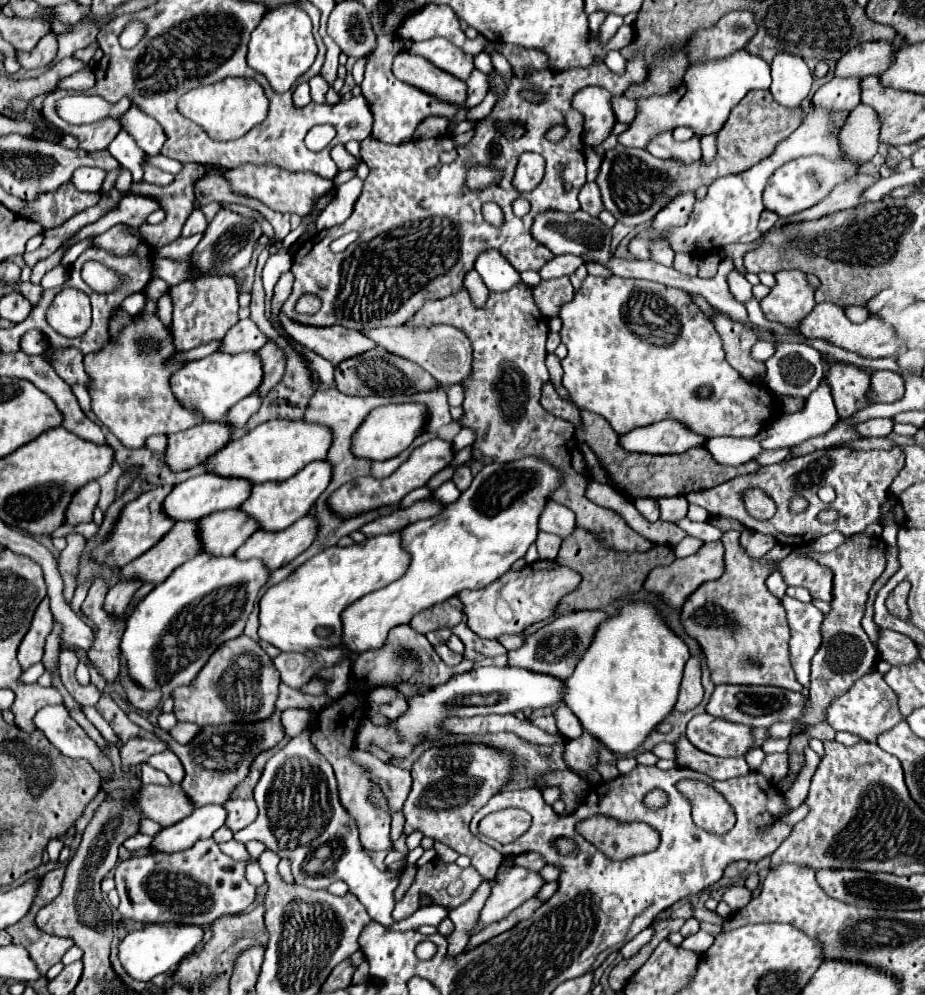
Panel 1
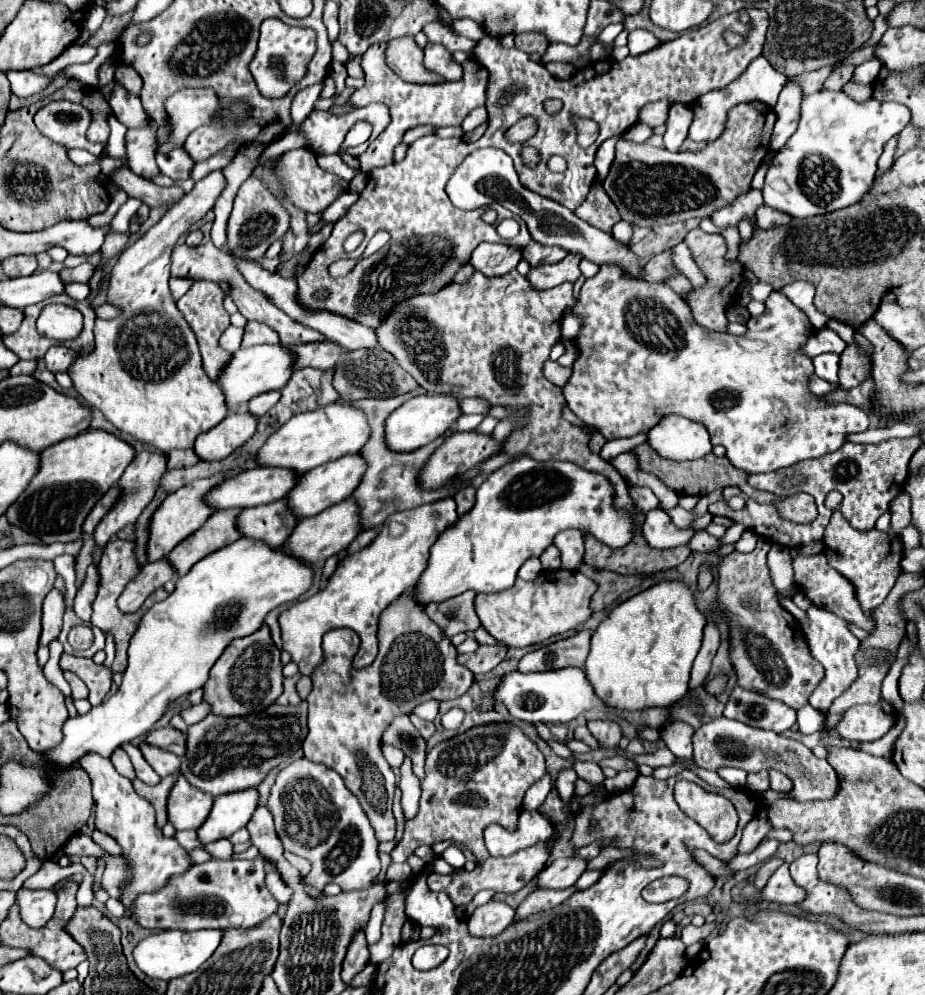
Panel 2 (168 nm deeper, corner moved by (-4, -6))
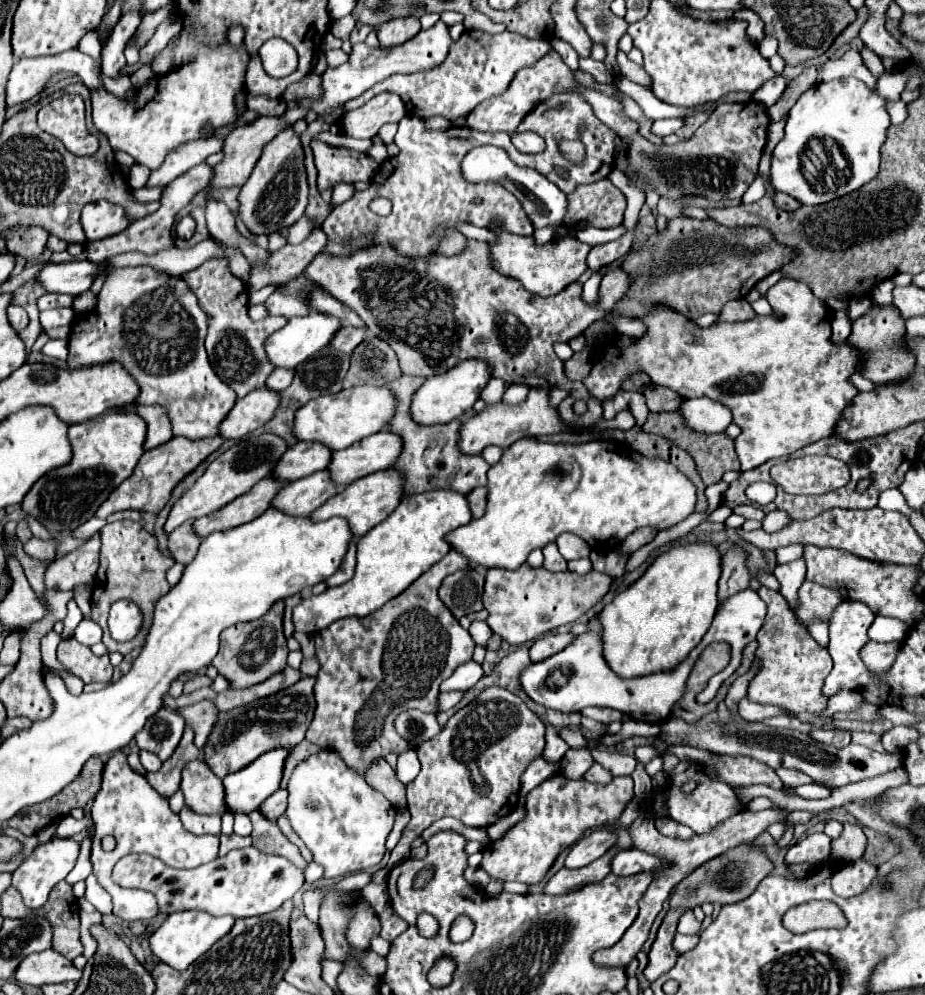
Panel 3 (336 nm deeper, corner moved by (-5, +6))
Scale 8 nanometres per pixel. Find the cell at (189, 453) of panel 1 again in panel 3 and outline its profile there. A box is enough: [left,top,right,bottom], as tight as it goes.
[221,388,279,438]

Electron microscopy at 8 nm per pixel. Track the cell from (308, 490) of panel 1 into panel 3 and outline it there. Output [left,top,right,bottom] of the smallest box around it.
[329,430,403,486]

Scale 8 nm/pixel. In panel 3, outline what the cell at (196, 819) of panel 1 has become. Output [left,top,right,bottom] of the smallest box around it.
[223,748,289,814]

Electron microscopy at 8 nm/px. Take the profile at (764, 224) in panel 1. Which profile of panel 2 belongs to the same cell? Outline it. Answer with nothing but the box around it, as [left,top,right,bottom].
[758,204,792,230]

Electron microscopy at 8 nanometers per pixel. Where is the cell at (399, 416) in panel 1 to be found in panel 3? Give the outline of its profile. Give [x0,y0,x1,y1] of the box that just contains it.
[411,360,491,424]

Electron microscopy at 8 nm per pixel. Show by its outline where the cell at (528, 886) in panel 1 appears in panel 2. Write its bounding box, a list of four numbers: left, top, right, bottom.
[536,858,586,890]

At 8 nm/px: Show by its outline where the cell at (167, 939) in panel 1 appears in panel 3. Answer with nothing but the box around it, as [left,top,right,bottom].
[149,910,235,970]

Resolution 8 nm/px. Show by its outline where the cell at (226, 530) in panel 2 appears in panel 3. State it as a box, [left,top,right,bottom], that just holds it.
[195,478,287,536]

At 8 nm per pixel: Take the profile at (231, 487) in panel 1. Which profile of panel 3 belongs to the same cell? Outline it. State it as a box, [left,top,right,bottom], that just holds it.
[273,442,333,482]

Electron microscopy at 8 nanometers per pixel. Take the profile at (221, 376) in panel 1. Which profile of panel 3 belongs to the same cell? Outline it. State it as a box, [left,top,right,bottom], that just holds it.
[267,312,343,368]

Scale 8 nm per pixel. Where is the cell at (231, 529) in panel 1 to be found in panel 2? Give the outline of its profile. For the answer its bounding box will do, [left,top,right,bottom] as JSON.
[236,500,296,548]

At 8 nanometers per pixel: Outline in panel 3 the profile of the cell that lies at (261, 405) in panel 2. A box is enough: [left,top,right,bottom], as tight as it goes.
[267,368,295,392]

